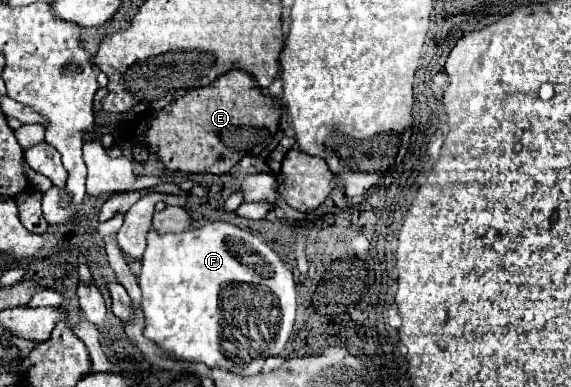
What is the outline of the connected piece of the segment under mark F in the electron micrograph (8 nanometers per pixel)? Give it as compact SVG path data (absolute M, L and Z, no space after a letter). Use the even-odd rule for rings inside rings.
M222 221L186 233L156 235L150 231L141 263L141 309L146 317L144 337L154 341L170 357L234 371L236 367L252 363L256 357L276 357L284 351L294 327L296 287L292 271L262 237ZM240 283L250 283L254 289L236 289L234 285Z

